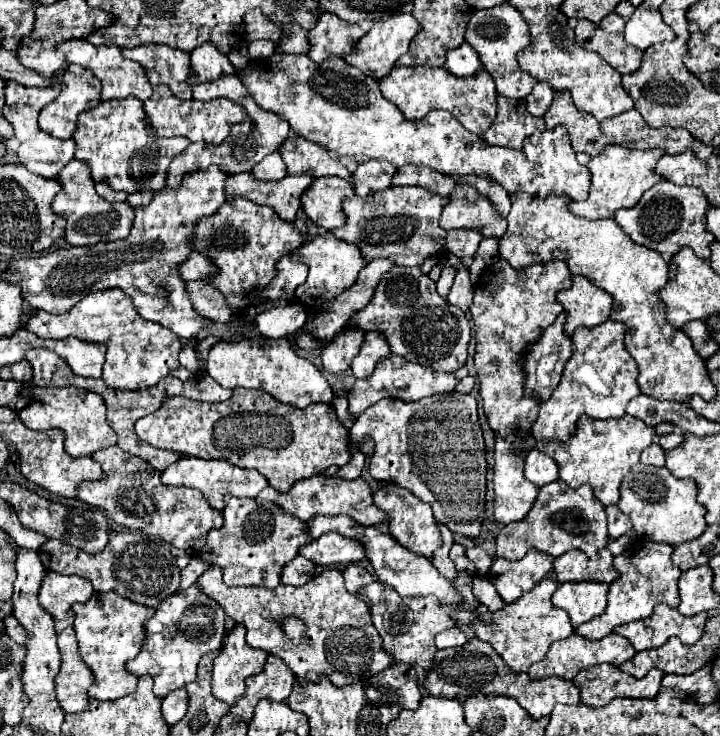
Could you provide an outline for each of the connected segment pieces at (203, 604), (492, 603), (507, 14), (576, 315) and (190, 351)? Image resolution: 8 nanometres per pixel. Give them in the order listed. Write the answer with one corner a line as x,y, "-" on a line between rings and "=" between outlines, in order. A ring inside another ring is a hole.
195,584
183,592
167,596
159,606
155,616
145,622
147,638
137,658
127,662
127,672
133,676
151,676
155,680
153,692
165,698
169,692
183,688
197,678
197,664
203,654
219,650
225,632
225,612
221,606
203,594
=
475,576
471,590
473,590
473,596
475,596
483,606
487,606
491,612
501,610
501,608
505,606
505,602
501,600
501,596
495,592
495,586
493,586
487,578
=
509,2
489,8
489,10
471,12
469,22
467,22
465,42
471,44
471,48
475,48
485,70
493,76
497,84
497,92
501,96
523,100
531,92
531,88
535,86
535,78
523,72
515,60
515,54
529,44
529,28
527,28
527,22
521,18
521,14
=
573,276
573,286
567,290
561,290
557,296
559,304
567,312
565,330
573,334
579,326
597,326
603,324
609,318
611,302
613,298
597,288
591,280
583,276
=
191,344
183,346
183,352
179,352
179,362
181,366
185,366
189,372
197,372
199,370
199,360
195,358
195,348

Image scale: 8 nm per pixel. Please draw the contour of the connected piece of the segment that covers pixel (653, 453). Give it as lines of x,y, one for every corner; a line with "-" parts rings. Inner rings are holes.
651,444
641,452
641,462
643,464
653,464
653,466
665,466
665,456
663,448
659,444

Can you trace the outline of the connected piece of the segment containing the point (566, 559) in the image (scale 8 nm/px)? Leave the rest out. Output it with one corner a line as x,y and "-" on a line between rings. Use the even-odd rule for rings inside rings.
607,548
599,550
597,560
587,558
579,550
569,550
563,556
555,558
555,574
559,582
599,580
611,584
619,578
619,572
613,568
613,556

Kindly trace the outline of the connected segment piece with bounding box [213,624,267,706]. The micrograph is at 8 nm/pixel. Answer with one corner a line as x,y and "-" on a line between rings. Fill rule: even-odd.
235,626
225,638
225,648
213,664
213,696
235,706
235,700
245,692
245,678
261,672
267,652
253,650
245,642
245,628

